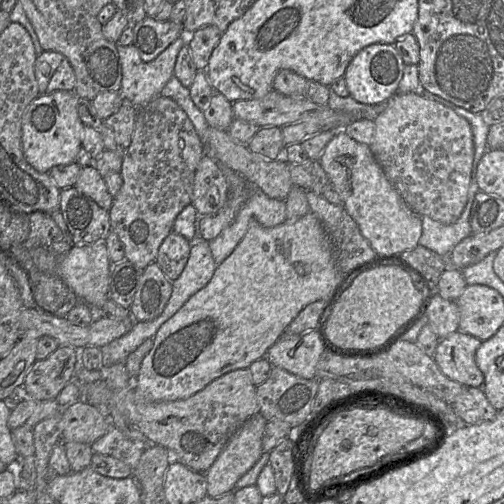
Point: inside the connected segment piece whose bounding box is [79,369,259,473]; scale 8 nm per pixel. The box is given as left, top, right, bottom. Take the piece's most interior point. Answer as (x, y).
(195, 430)

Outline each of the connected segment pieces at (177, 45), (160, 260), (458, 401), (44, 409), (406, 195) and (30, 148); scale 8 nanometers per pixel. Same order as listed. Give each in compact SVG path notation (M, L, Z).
M187 35L181 36L170 44L151 62L143 62L135 45L122 46L116 42L122 67L122 84L120 94L123 99L129 99L135 107L147 105L150 101L161 96L160 93L174 75L176 59L181 48L187 44Z
M171 231L162 241L155 262L170 281L182 273L190 256L191 243L184 236Z
M464 387L455 397L452 408L459 417L459 424L481 424L494 420L498 413L483 389L474 387Z
M28 397L11 410L8 427L10 430L20 426L33 428L37 423L61 412L61 410L56 399L35 400Z
M395 93L385 103L385 110L374 119L375 132L370 146L378 163L405 203L418 215L443 224L458 220L468 201L474 142L468 121L453 110L429 100L420 93Z
M60 90L40 94L26 108L22 116L22 150L35 170L48 173L54 166L76 162L85 126L78 114L79 99L75 91Z

